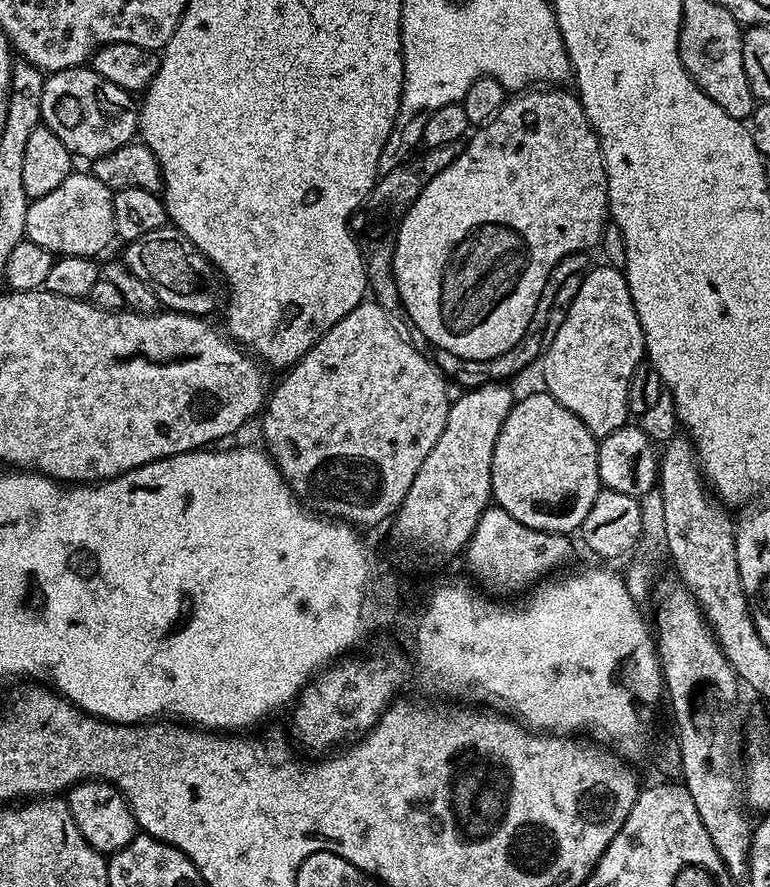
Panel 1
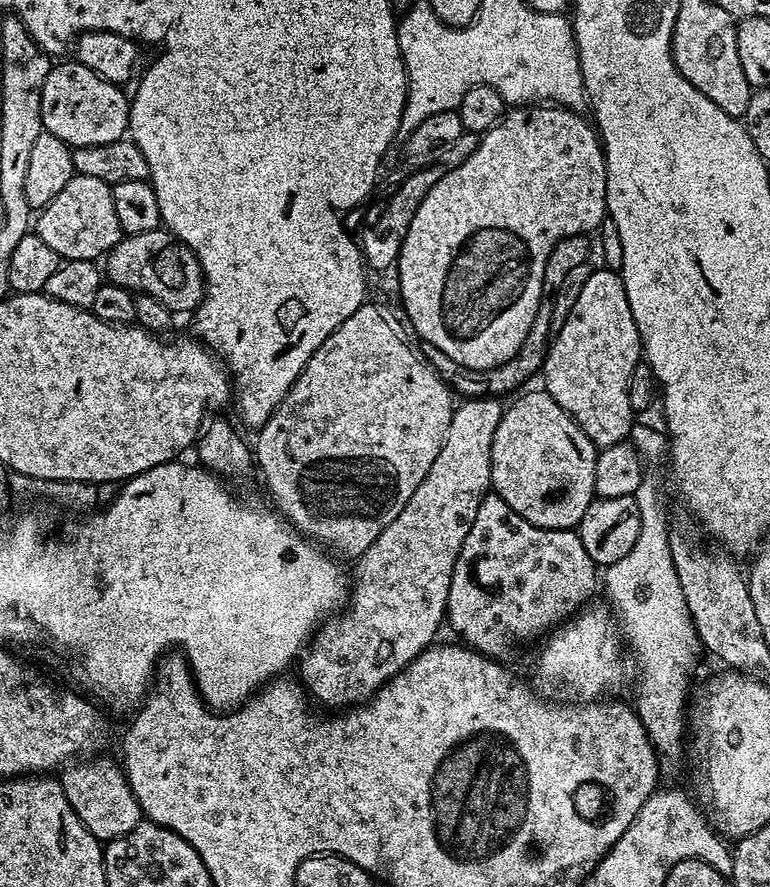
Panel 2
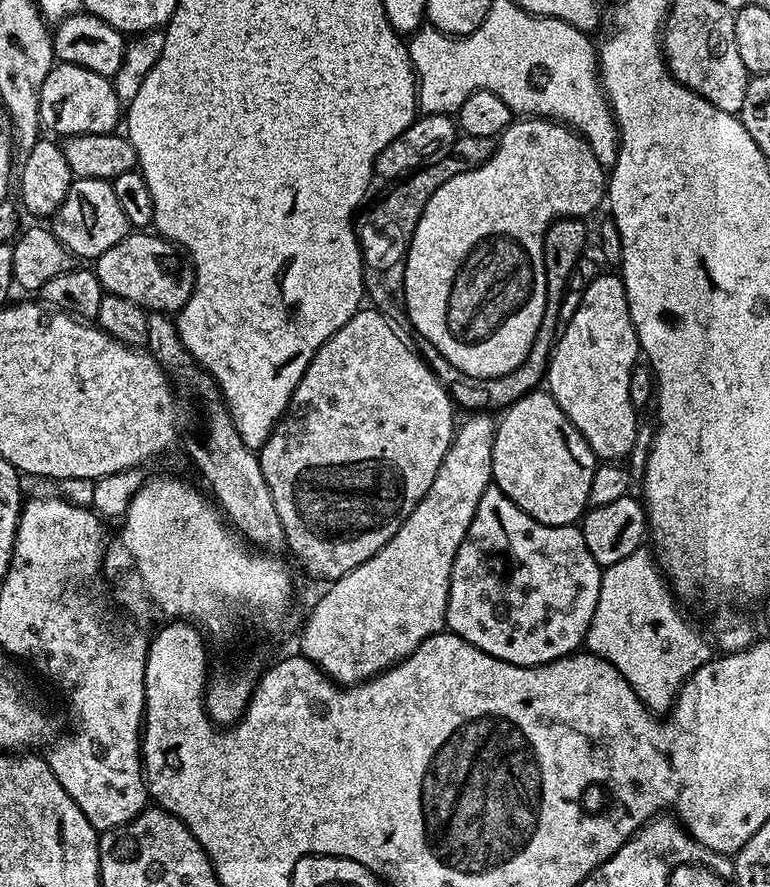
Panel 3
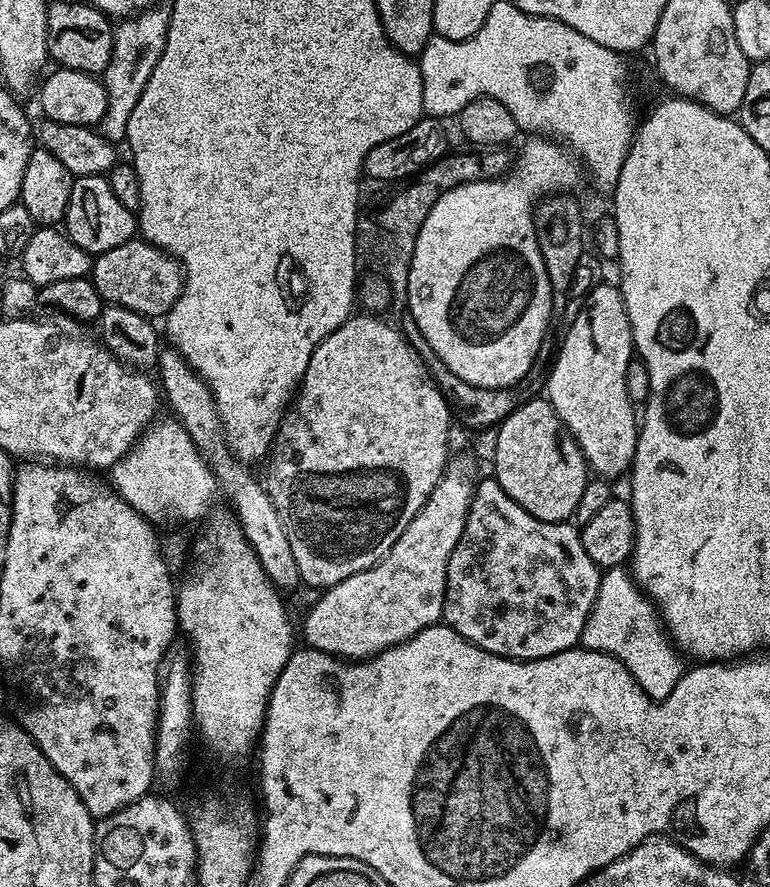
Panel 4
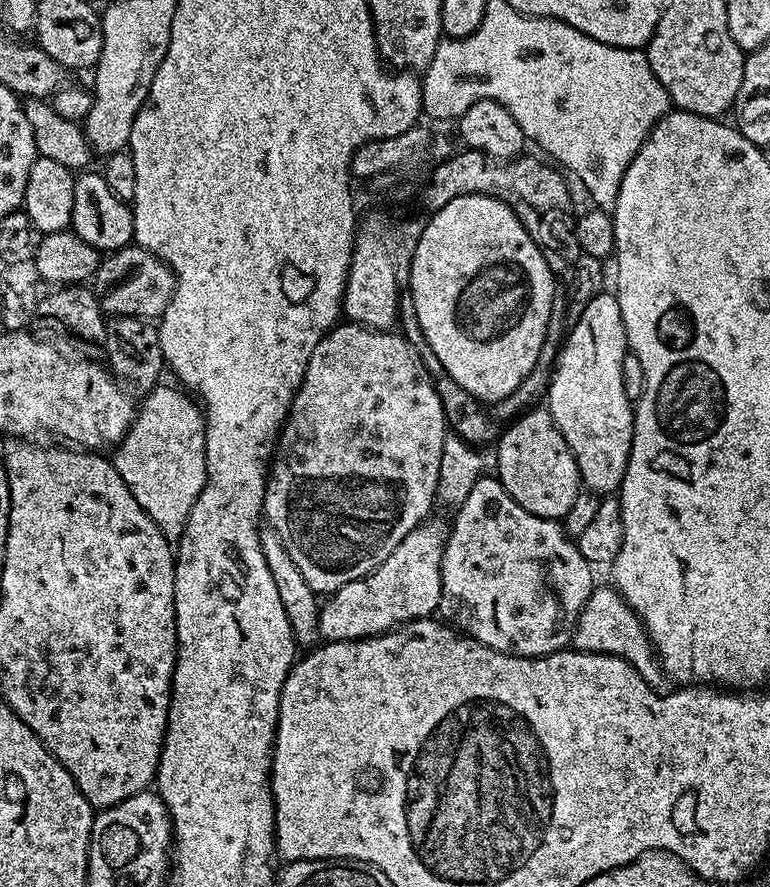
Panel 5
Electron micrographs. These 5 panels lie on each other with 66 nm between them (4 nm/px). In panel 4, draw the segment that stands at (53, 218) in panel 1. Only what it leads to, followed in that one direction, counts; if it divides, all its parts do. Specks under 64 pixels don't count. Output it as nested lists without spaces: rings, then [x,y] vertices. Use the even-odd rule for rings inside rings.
[[[78,176],[73,179],[70,202],[62,224],[75,244],[93,254],[122,246],[138,232],[137,217],[130,210],[126,210],[126,206],[118,202],[118,198],[114,198],[114,190],[110,190],[104,176]]]

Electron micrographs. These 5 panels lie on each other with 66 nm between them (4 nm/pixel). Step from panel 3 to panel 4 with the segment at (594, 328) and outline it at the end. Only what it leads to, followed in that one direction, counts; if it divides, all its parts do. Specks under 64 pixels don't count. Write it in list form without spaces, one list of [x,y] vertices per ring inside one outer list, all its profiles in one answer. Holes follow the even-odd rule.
[[[597,283],[597,288],[592,288],[588,292],[588,305],[577,314],[572,320],[572,325],[568,328],[568,333],[564,336],[564,341],[560,344],[560,353],[556,356],[556,361],[552,364],[552,373],[548,376],[548,392],[547,399],[552,401],[554,410],[558,414],[558,418],[568,427],[568,433],[578,442],[578,446],[584,455],[584,461],[588,464],[589,469],[597,477],[603,478],[608,482],[614,481],[615,476],[620,476],[629,471],[632,466],[632,459],[636,453],[636,438],[638,435],[638,412],[634,407],[632,399],[626,394],[626,366],[634,359],[634,345],[632,342],[632,327],[630,326],[630,318],[626,314],[626,306],[624,305],[624,295],[620,292],[619,287],[615,284]]]

